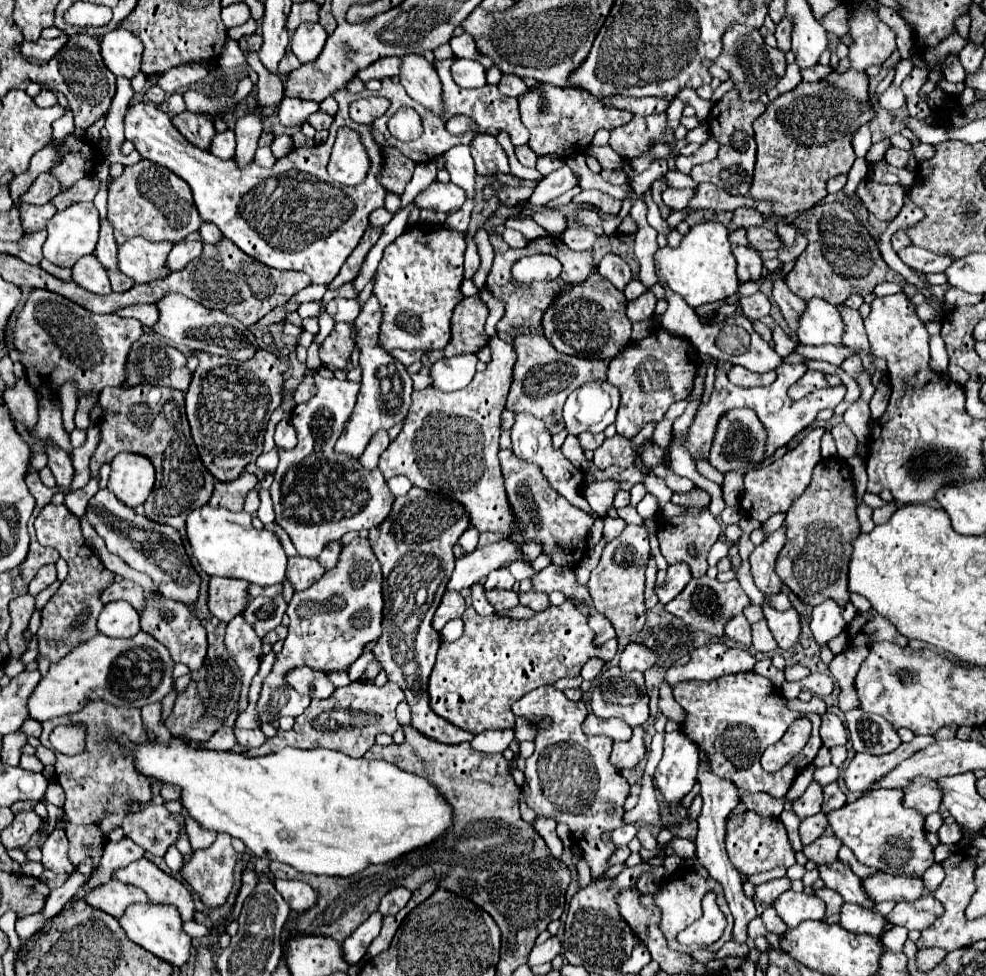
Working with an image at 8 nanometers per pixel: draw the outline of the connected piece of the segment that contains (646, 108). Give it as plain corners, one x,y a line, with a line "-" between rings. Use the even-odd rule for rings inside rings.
610,95
610,97
602,97
600,103
604,103
606,107
618,107
618,109
626,109
634,115
650,115
650,113
660,113
666,111
670,101
666,99
656,99
656,97
644,97
644,99
634,99
634,97
620,97
620,95

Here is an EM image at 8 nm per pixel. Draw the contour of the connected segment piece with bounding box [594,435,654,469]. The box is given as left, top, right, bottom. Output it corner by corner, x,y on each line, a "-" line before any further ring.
614,435
612,439
606,439
596,451
594,451
594,465
598,465
600,469
606,469
610,465
618,465
618,467
630,467
634,465
636,457
644,453
646,447
650,447
654,443
654,439
648,439
640,445
638,451
634,451
632,439
624,437
624,435

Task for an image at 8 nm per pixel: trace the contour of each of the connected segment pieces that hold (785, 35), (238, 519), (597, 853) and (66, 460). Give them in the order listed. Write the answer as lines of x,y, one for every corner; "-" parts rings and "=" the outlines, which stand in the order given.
784,15
780,19
780,23
776,23
776,39
778,39
778,49
782,53
788,53
790,51
790,35
792,35
792,27
794,27
794,19
790,19
788,15
=
210,505
200,507
198,511
190,513
186,521
186,531
192,553
208,575
246,579
260,587
270,587
278,583
282,585
286,581
288,555
284,553
280,537
268,529
254,529
250,513
234,513
226,509
214,509
=
552,685
526,693
512,705
512,711
514,715
522,715
530,721
540,717
552,719
552,727
538,733
534,741
536,751
526,761
522,797
536,815
562,821
570,827
582,849
582,857
592,869
592,879
598,879
606,871
606,859
614,851
614,845
604,843
600,835
624,825
624,801
630,793
628,781
610,763
612,741
606,737
584,735
582,721
586,719
586,705
582,701
566,699
566,695
=
46,445
46,453
48,453
48,467
54,473
58,487
68,489
74,479
74,467
70,457
64,451
58,451
56,447
50,447
50,445

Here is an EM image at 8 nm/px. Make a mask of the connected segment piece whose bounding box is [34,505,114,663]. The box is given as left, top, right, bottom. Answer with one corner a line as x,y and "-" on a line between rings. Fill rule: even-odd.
46,505
34,521
36,537
42,545
60,551
60,557
68,563
68,577
62,581
54,597
42,609
42,623
38,629
38,657
46,657
50,663
58,663
74,647
82,645
84,639
98,635
98,615
102,611
100,595
114,583
114,573
104,567
98,555
86,545
80,519
74,517
66,505

